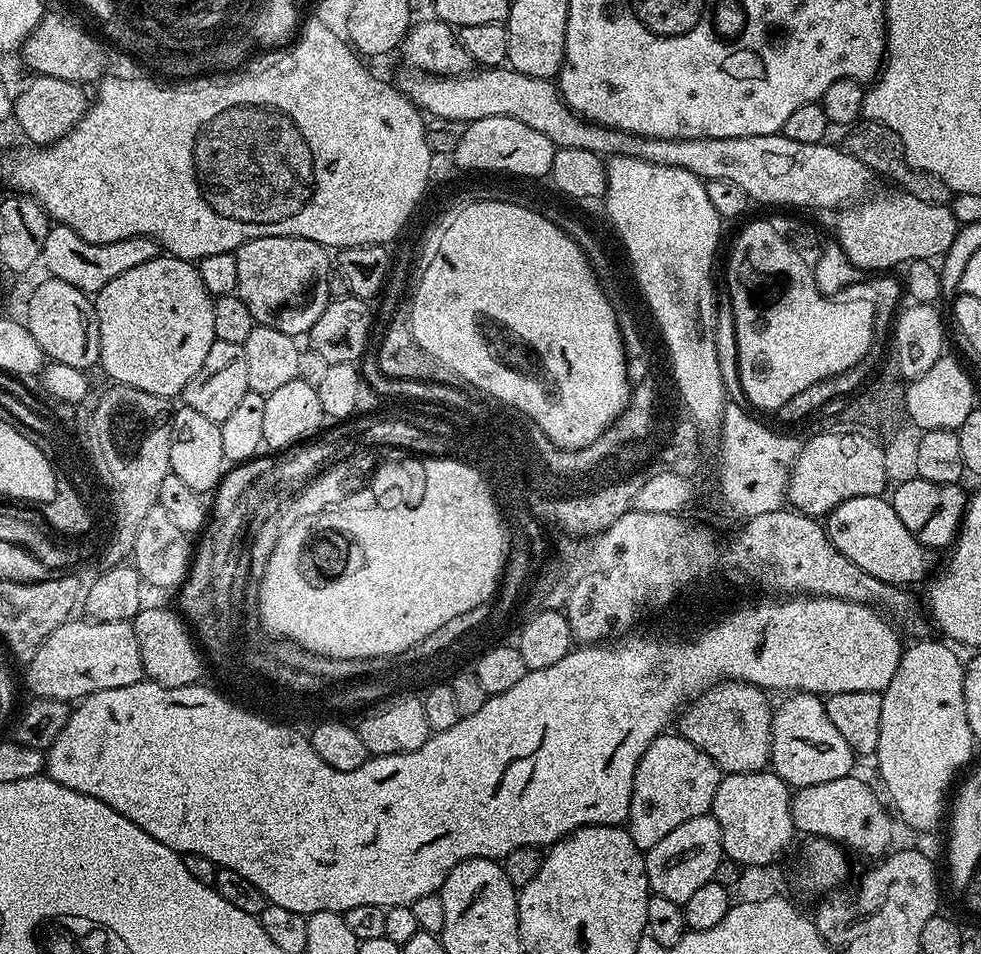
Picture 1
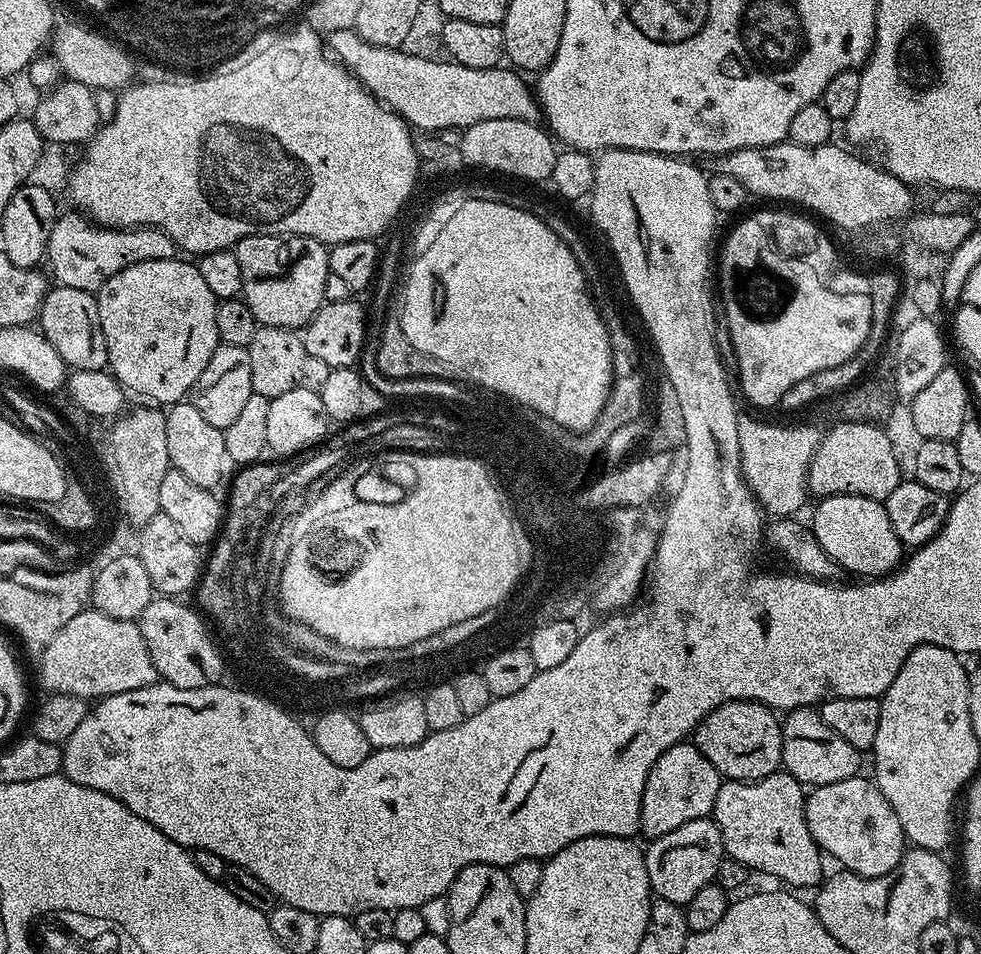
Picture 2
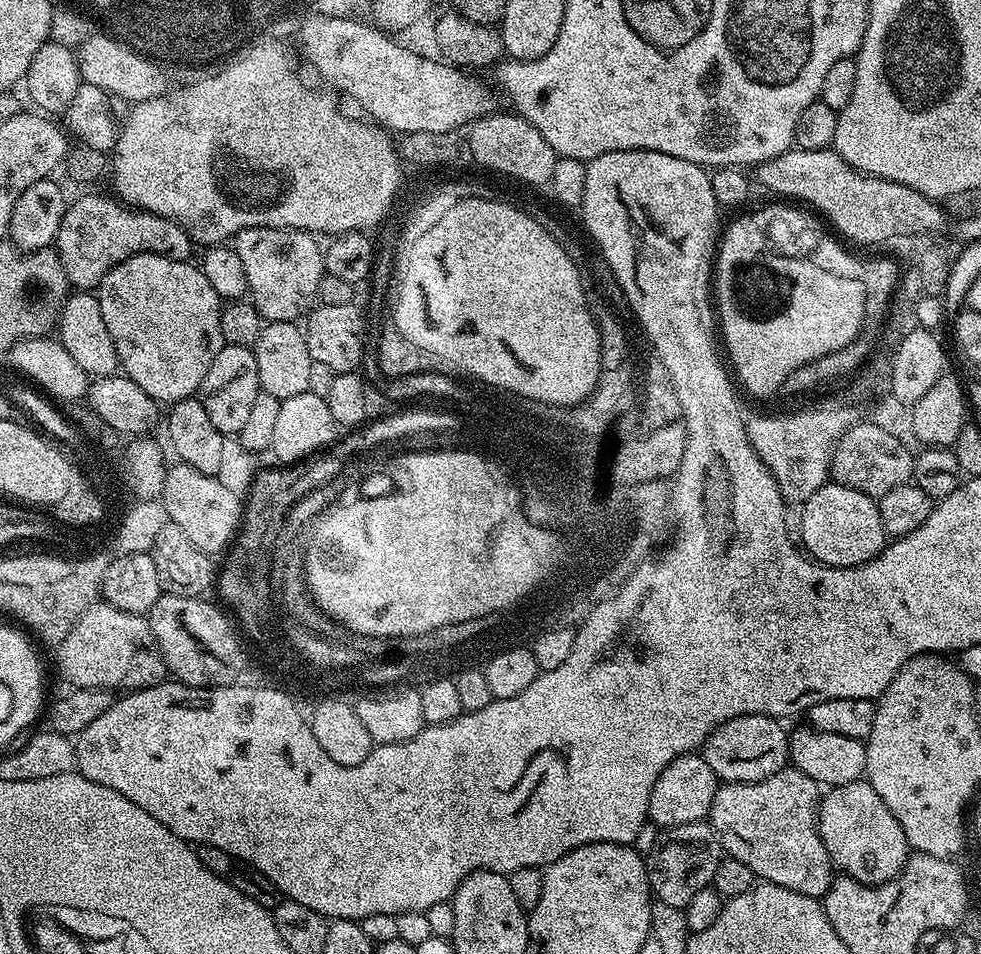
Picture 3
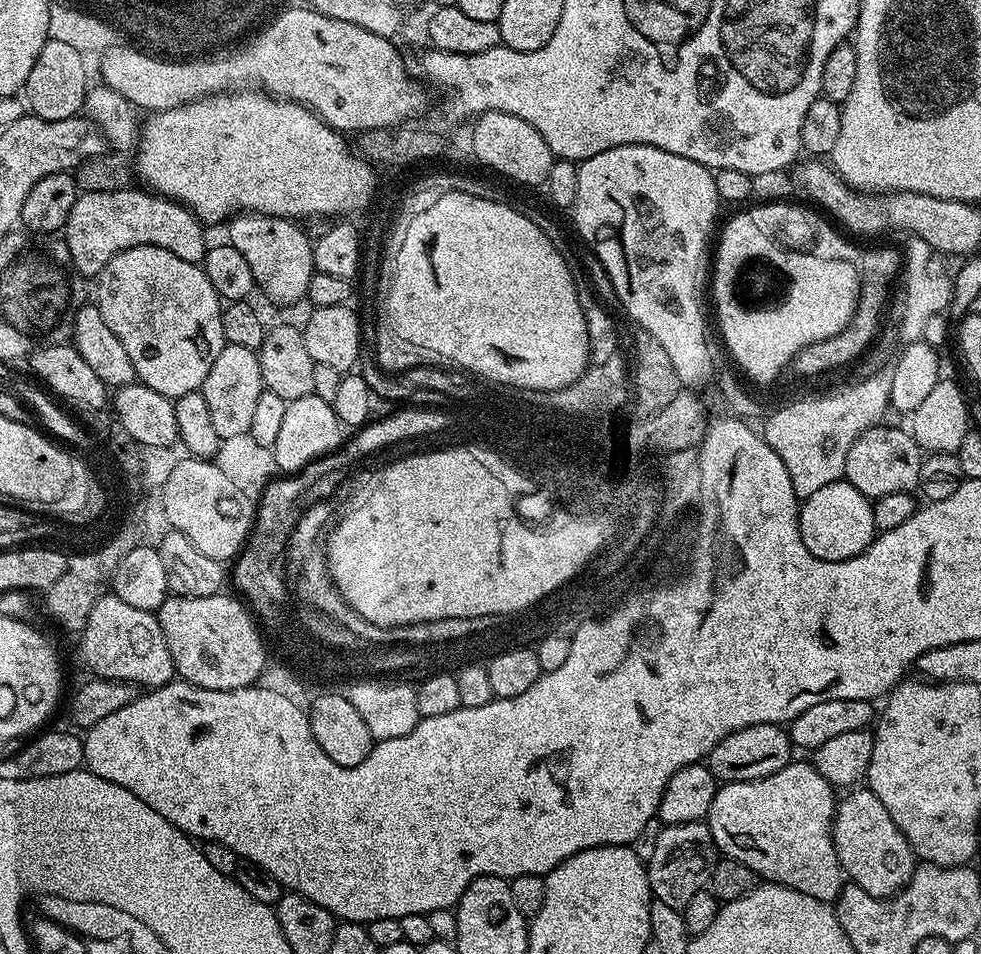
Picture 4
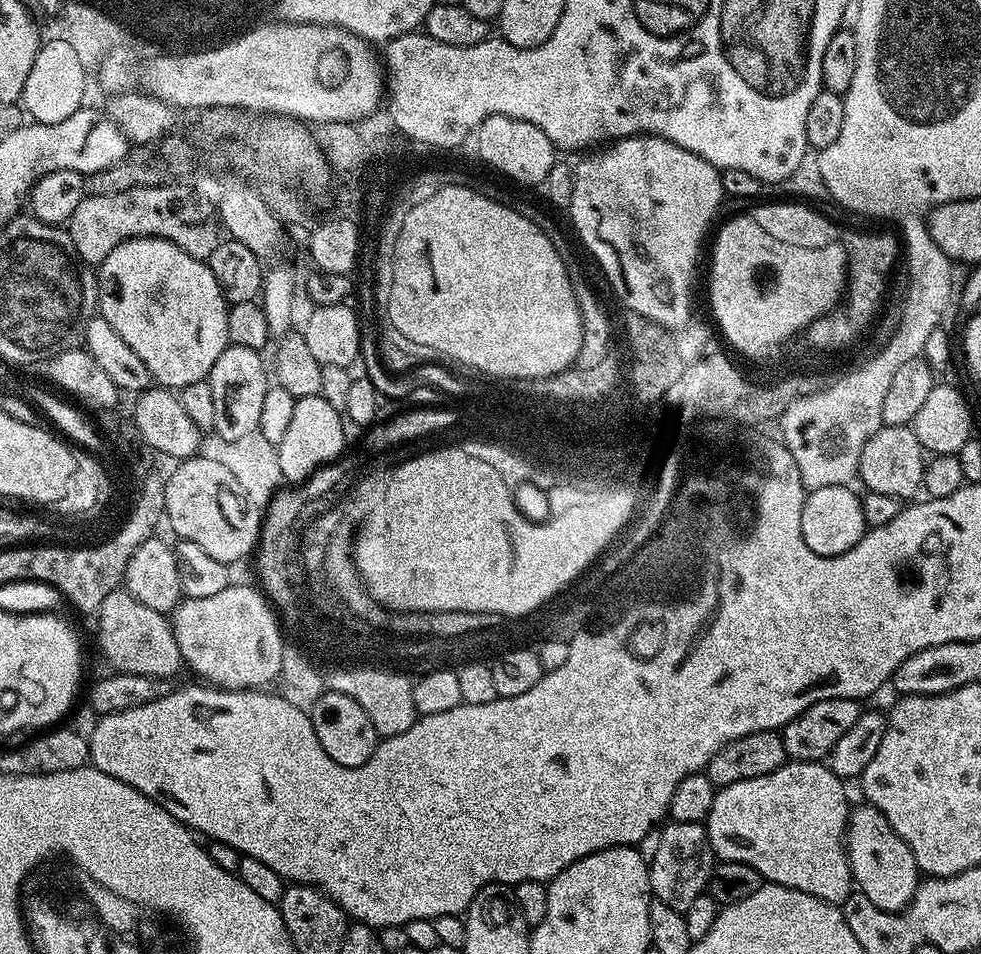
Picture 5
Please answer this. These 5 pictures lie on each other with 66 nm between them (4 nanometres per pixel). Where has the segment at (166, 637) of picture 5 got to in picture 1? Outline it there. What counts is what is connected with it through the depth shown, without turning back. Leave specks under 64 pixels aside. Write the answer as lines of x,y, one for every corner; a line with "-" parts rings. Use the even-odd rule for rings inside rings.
68,620
45,638
44,645
27,661
26,668
28,688
33,697
65,702
79,702
84,697
102,690
134,686
141,683
146,676
136,629
123,620

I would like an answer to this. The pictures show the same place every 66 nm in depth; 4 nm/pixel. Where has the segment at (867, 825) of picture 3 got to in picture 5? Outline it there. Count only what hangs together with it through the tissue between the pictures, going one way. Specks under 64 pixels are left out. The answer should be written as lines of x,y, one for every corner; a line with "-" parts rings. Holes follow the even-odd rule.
861,803
861,808
853,807
848,817
846,847
848,861
855,887
878,910
901,912
910,902
914,890
922,879
922,873
910,846
886,822
886,818
873,804

